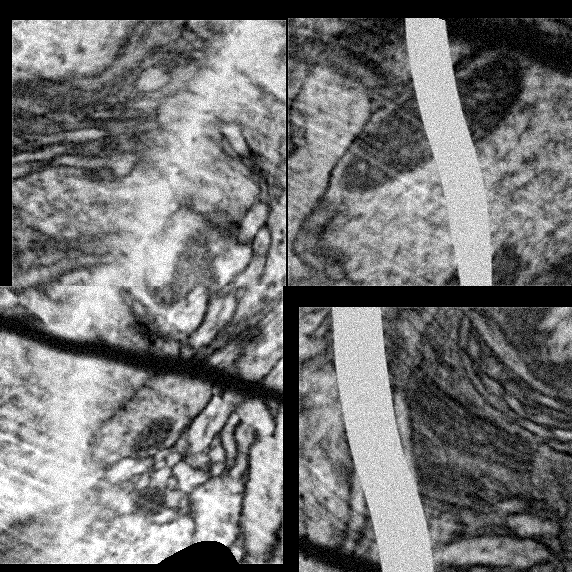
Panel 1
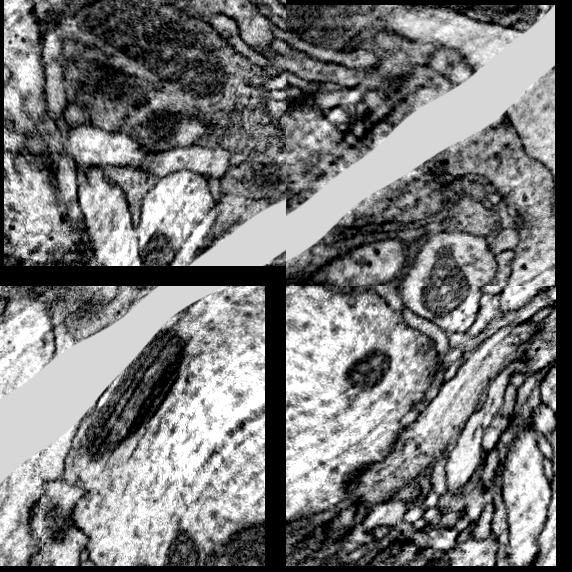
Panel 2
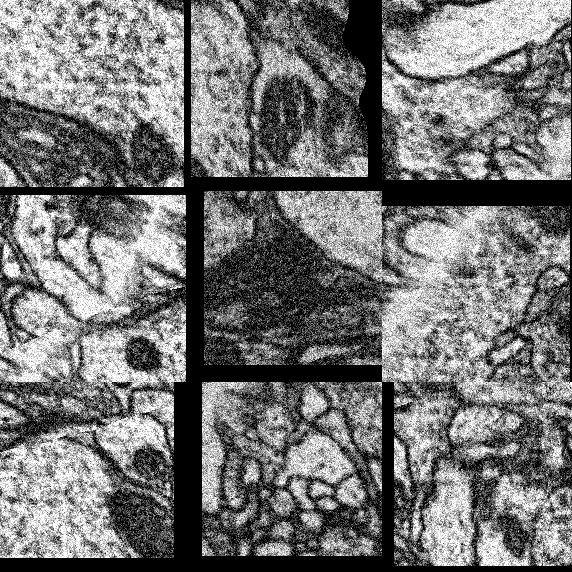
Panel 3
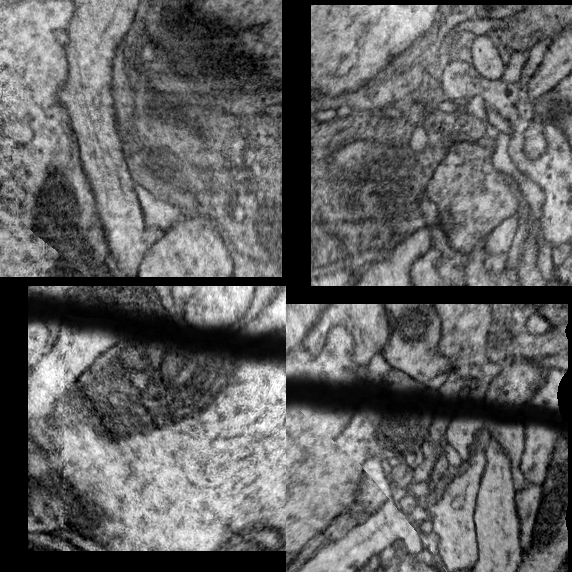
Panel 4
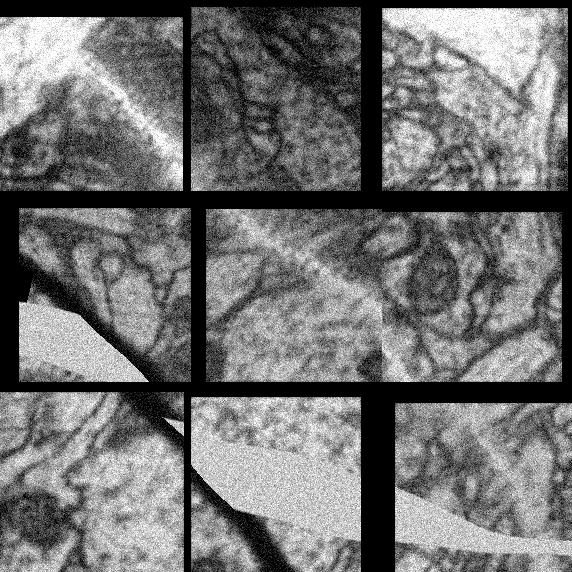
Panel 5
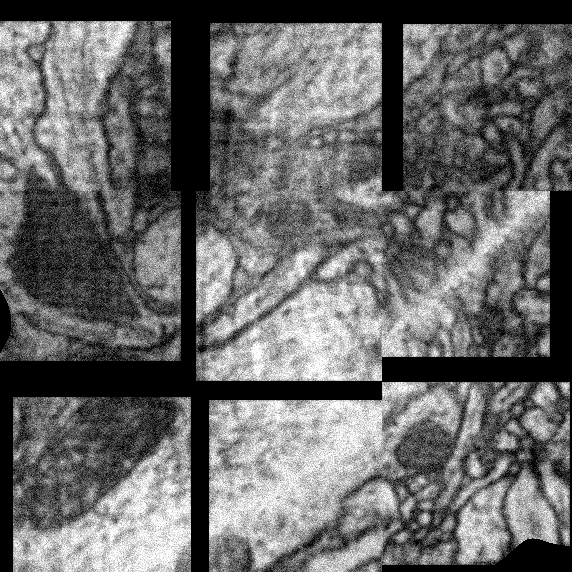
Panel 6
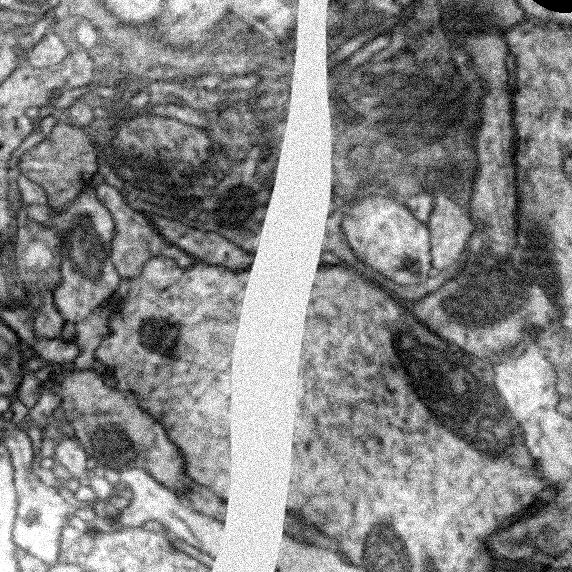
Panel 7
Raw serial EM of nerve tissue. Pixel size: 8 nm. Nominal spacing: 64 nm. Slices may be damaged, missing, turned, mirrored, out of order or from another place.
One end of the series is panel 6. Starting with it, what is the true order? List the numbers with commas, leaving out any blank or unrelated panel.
6, 4, 7, 1, 2, 5, 3

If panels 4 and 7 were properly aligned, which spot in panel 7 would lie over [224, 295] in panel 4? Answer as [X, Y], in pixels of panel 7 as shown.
[381, 255]

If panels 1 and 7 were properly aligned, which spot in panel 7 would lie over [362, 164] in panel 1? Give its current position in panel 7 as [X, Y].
[490, 424]

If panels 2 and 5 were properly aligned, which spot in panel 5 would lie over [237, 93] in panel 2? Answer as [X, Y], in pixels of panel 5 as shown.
[228, 124]

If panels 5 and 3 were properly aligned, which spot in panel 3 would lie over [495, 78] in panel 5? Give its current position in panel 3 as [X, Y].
[450, 78]

